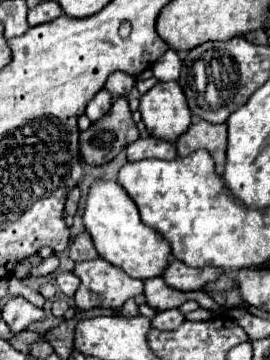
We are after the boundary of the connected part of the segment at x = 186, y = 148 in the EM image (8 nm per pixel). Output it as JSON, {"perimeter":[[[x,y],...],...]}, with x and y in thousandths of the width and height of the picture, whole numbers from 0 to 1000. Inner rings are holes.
{"perimeter":[[[741,331],[652,392],[652,408],[667,436],[689,436],[726,414],[763,414],[800,447],[800,481],[822,486],[837,458],[837,342],[793,347]]]}

